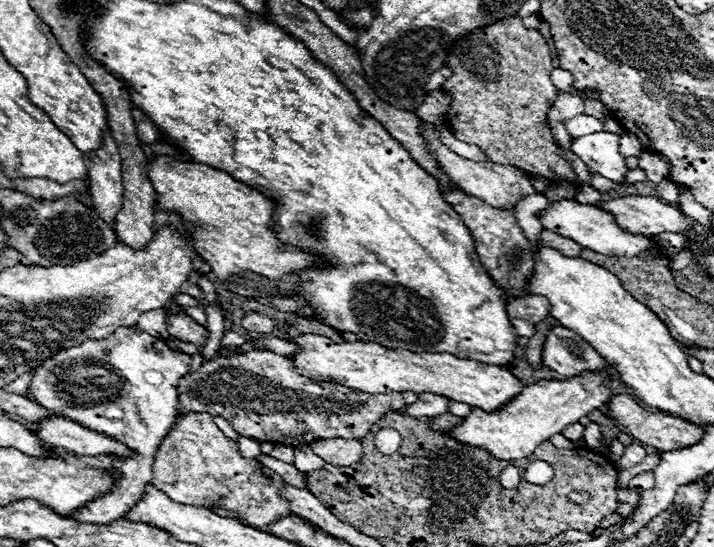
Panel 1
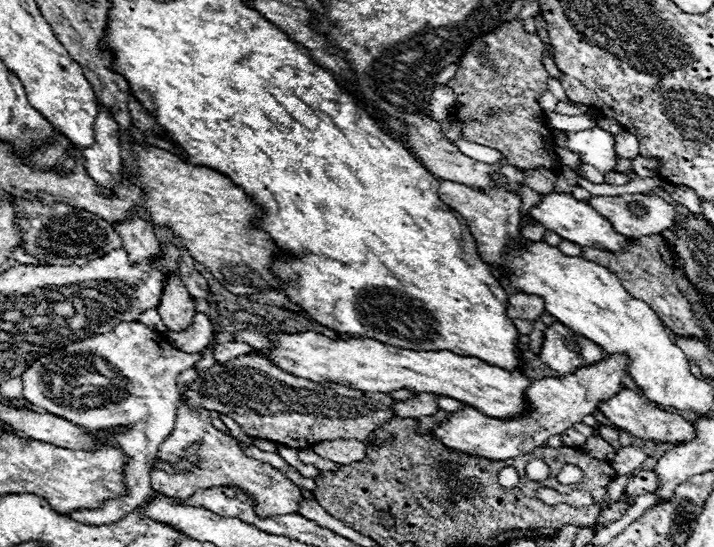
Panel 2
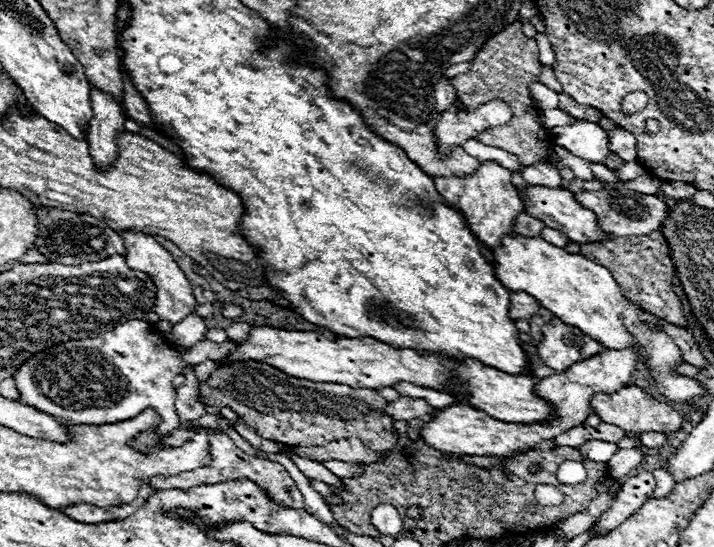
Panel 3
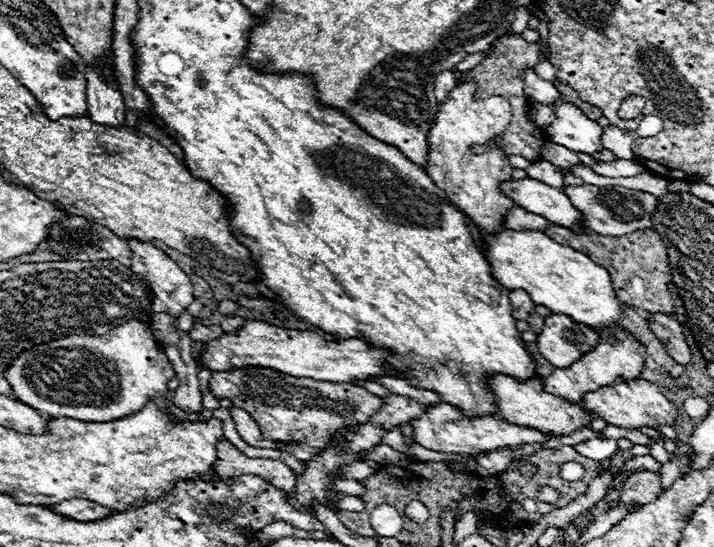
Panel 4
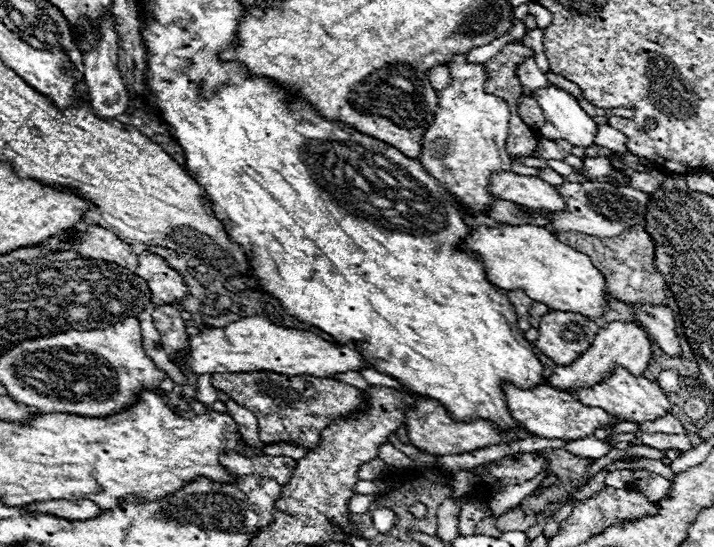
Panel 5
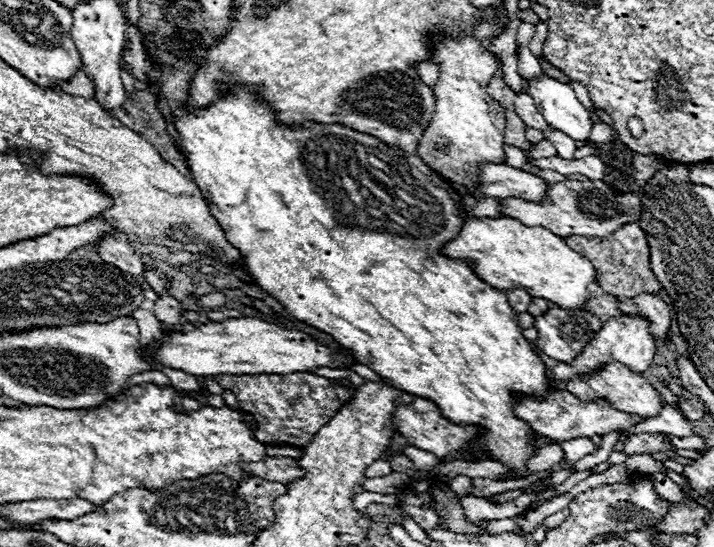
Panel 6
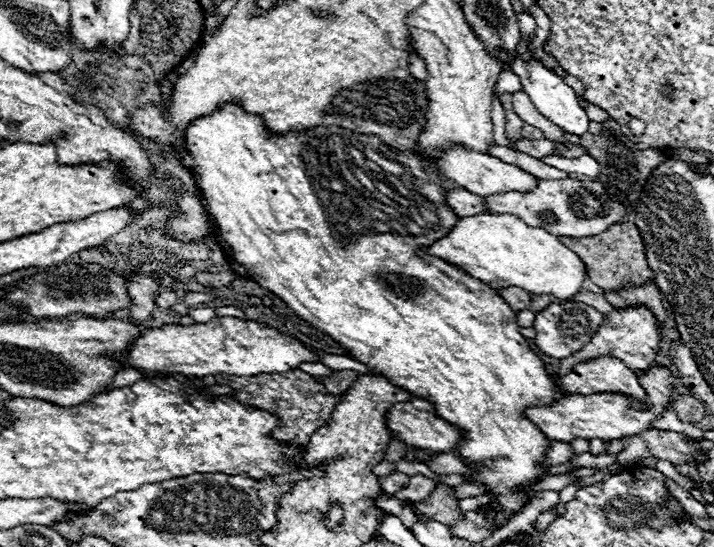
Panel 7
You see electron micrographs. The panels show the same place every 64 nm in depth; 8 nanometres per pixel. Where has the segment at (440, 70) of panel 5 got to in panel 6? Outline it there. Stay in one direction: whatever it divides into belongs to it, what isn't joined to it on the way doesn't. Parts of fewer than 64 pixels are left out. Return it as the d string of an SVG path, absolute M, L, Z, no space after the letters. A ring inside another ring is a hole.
M420 62L418 64L418 74L428 86L434 86L438 82L438 78L440 78L440 68L436 64L432 64L432 62Z

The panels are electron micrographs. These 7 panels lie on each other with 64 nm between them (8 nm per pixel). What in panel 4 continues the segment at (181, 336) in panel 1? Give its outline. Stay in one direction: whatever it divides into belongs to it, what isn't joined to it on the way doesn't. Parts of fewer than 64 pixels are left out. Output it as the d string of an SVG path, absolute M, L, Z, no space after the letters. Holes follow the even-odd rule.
M126 240L130 250L132 250L132 264L130 268L136 272L136 274L142 274L148 282L150 282L150 288L154 292L154 302L152 302L152 312L166 312L174 318L180 318L184 312L186 312L186 306L194 302L194 296L192 296L192 284L188 280L188 276L182 272L182 268L170 260L170 256L166 256L162 250L158 250L152 242L142 242L142 240Z

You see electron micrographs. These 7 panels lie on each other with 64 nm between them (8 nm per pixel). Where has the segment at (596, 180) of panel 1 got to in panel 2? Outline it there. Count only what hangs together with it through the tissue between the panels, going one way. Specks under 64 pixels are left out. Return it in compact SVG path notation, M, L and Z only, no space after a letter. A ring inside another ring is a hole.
M581 163L580 174L593 183L606 184L606 178L592 165Z

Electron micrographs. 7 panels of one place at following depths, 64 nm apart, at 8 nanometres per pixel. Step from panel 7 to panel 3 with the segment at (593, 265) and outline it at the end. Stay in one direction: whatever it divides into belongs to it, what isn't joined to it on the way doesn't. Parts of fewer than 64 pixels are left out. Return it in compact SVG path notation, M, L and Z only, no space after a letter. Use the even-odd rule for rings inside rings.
M544 228L544 230L542 230L542 238L544 238L546 242L550 242L550 244L558 246L558 248L564 248L564 246L570 242L562 232L552 230L552 228ZM652 232L648 236L620 236L608 242L584 244L580 246L580 254L590 258L592 262L598 262L600 266L606 266L614 274L618 286L622 288L624 298L628 298L634 304L640 304L660 320L688 328L688 320L682 312L682 302L674 292L674 284L672 284L676 270L672 264L670 248L660 232Z

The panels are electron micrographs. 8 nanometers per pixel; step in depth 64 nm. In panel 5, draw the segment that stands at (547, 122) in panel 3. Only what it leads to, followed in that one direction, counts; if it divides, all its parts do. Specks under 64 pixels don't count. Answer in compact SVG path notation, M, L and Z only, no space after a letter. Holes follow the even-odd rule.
M522 96L522 100L520 100L520 116L522 116L522 120L528 122L528 126L532 126L536 130L540 130L546 124L542 108L530 96Z

